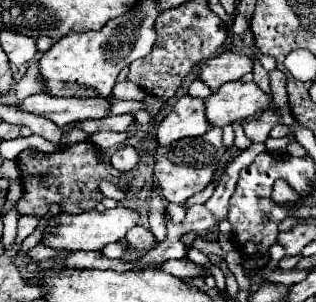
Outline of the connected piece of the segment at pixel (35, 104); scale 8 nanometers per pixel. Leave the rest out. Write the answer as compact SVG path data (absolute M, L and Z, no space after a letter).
M39 92L17 102L17 108L49 118L57 126L63 128L77 120L107 116L109 102L99 100L99 98L59 98L47 92Z

